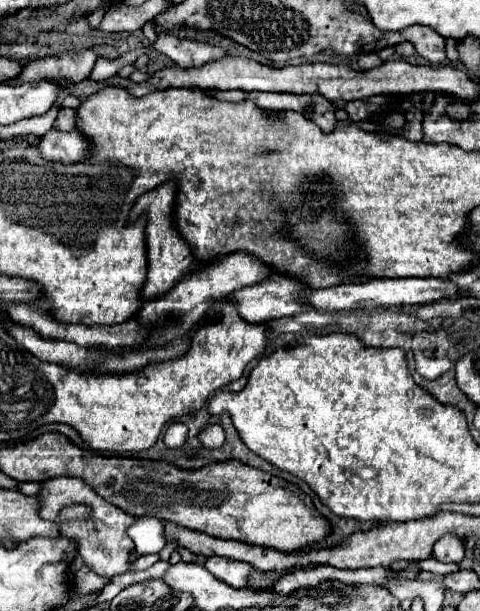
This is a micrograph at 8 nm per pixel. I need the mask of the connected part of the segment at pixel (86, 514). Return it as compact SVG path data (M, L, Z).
M67 505L61 509L61 519L63 521L73 521L73 519L89 519L91 517L91 509L89 505Z

